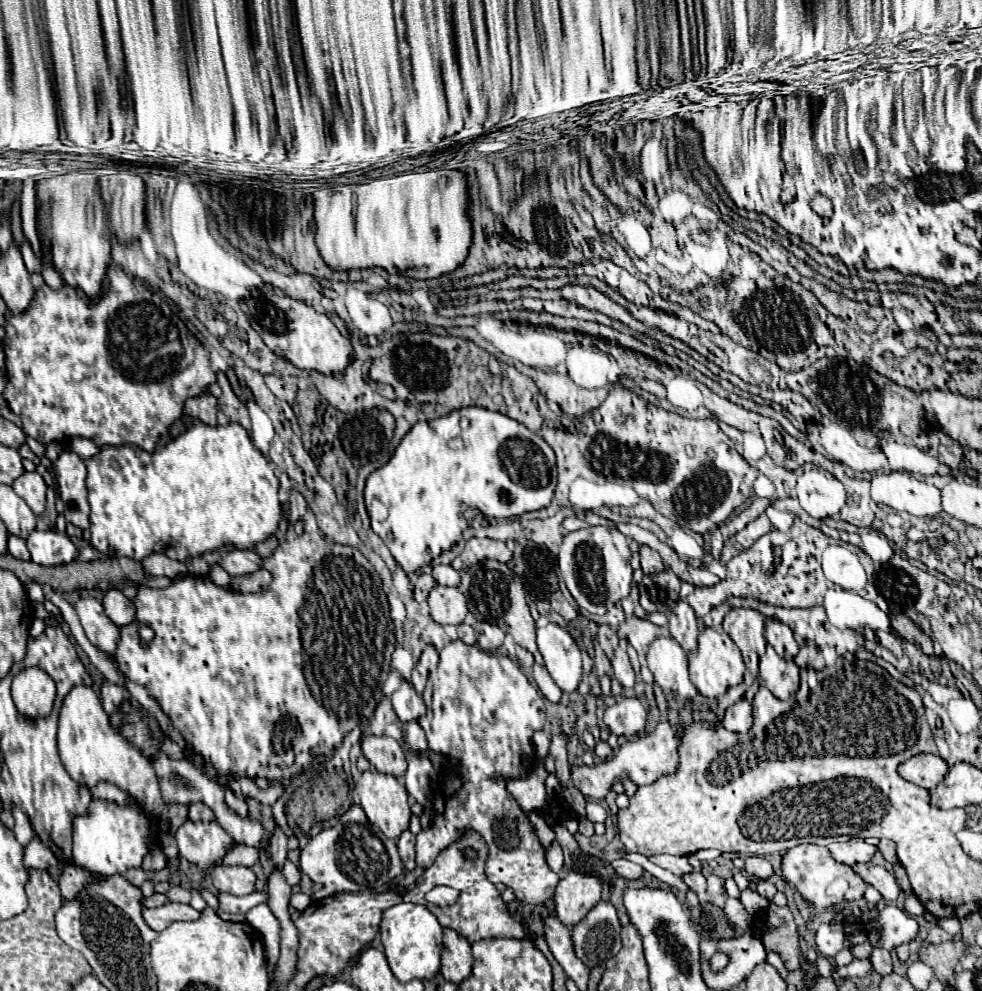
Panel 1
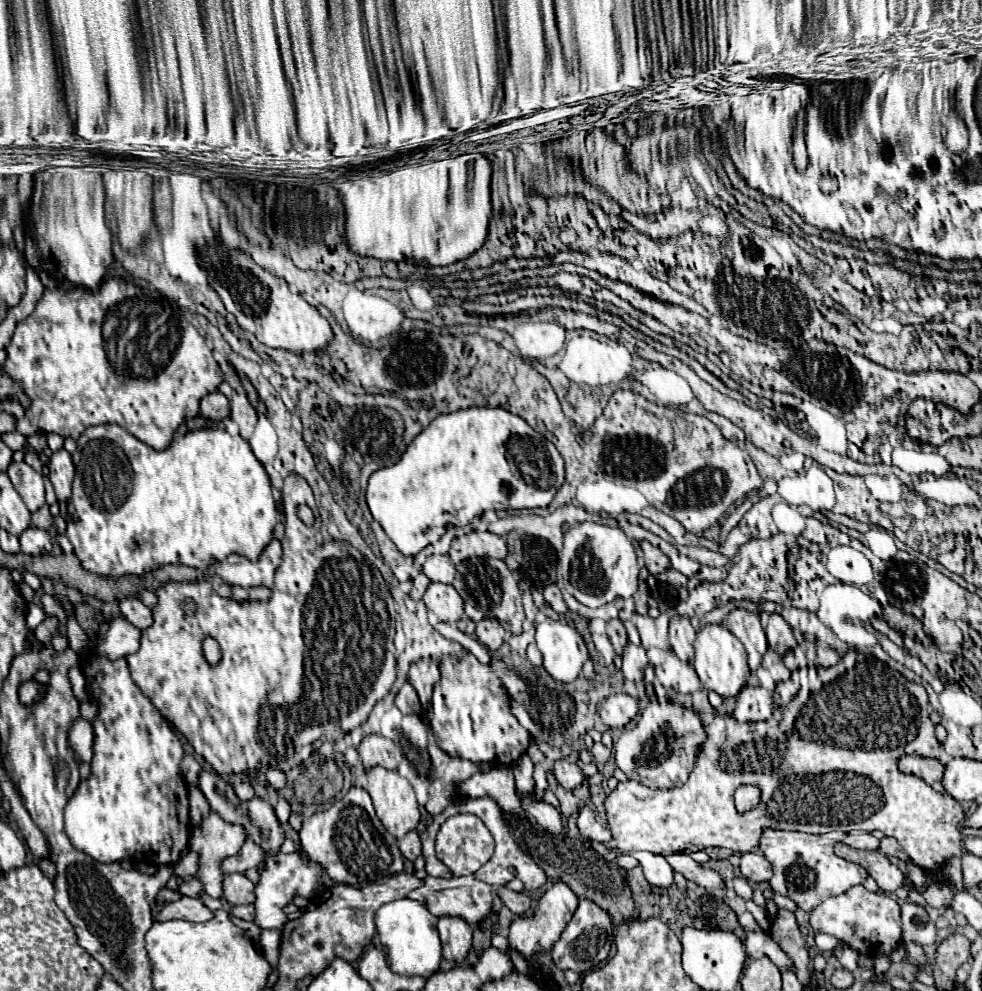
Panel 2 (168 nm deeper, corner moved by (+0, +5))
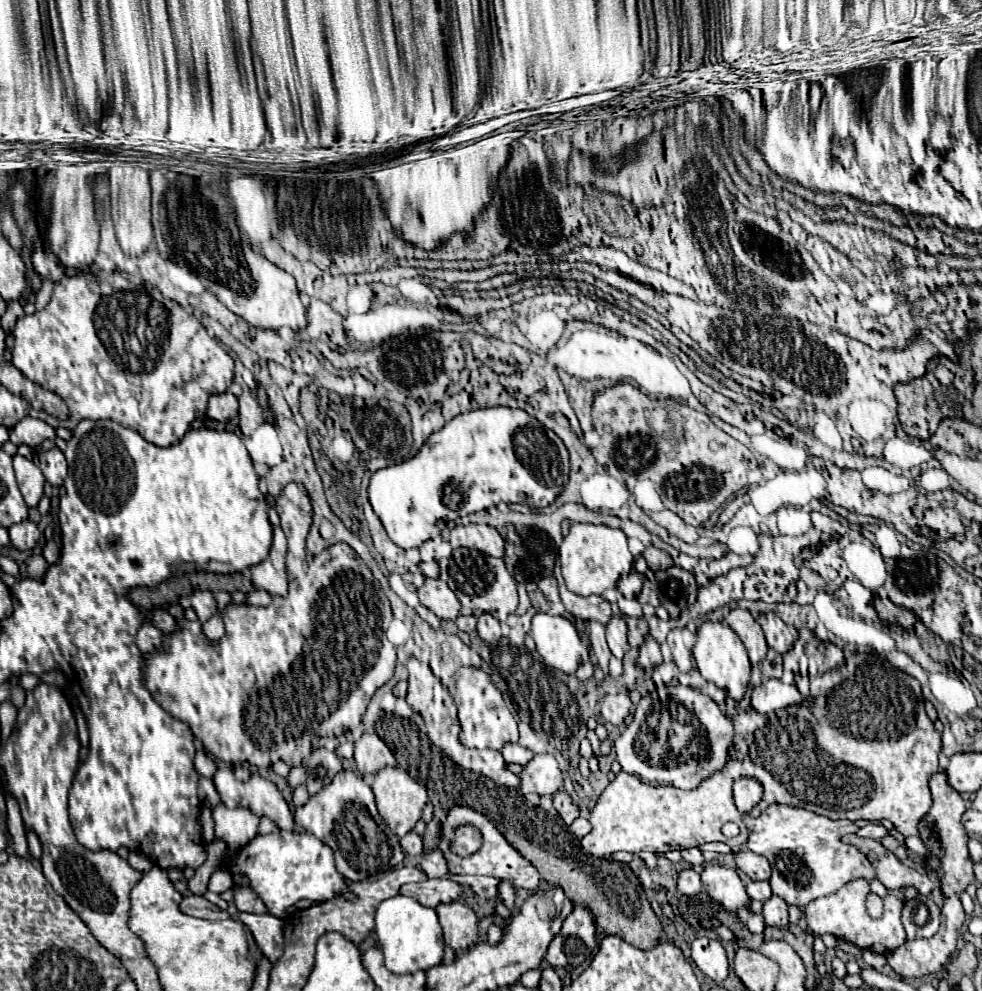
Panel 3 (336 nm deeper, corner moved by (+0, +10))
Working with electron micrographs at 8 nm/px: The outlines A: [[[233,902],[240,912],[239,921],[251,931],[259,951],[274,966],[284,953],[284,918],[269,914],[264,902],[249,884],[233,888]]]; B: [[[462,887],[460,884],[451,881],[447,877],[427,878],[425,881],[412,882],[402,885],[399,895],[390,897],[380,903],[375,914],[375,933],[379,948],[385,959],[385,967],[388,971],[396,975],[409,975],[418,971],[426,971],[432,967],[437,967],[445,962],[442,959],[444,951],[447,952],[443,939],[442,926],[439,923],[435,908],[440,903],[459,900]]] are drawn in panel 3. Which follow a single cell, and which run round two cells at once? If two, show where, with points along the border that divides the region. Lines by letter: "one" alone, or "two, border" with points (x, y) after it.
A: two, border (240, 912), (254, 913), (268, 914)
B: two, border (399, 894), (411, 896), (421, 904), (434, 908)

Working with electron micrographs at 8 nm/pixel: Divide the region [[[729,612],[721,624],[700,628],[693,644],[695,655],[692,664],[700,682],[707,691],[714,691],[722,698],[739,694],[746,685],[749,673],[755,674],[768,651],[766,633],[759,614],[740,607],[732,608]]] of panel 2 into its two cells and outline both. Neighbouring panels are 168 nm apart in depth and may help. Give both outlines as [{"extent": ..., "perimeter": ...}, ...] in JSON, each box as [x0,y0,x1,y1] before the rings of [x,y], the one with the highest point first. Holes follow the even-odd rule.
[{"extent":[721,607,768,674],"perimeter":[[[740,607],[732,608],[729,612],[721,623],[740,640],[741,645],[744,645],[749,673],[755,674],[768,651],[766,633],[759,614]]]},{"extent":[692,623,749,698],"perimeter":[[[722,623],[704,625],[698,630],[693,646],[695,655],[692,664],[703,687],[707,691],[716,692],[722,698],[738,695],[749,676],[745,648],[740,640],[730,630],[725,629]]]}]

